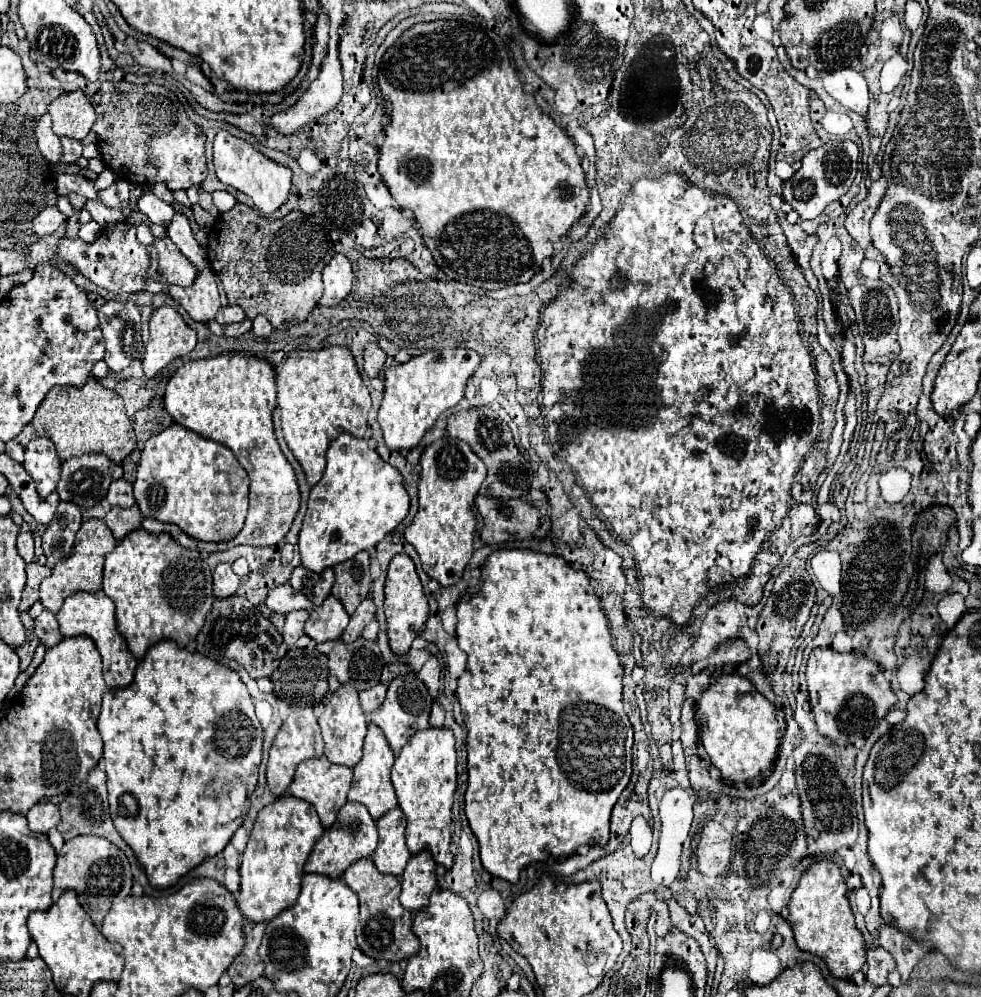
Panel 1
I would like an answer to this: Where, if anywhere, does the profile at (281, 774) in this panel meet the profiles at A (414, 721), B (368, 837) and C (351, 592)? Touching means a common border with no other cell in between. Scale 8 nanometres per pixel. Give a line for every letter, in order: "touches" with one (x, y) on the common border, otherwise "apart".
A: apart
B: apart
C: apart

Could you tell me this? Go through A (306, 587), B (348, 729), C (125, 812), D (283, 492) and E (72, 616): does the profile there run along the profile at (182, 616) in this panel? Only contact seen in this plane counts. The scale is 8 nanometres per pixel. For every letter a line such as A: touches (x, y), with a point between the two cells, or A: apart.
A: apart
B: apart
C: touches (161, 641)
D: touches (171, 538)
E: touches (116, 626)

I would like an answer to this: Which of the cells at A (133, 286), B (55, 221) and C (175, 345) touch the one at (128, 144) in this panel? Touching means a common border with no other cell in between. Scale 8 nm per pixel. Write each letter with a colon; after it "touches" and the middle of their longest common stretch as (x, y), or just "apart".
A: apart
B: apart
C: apart

